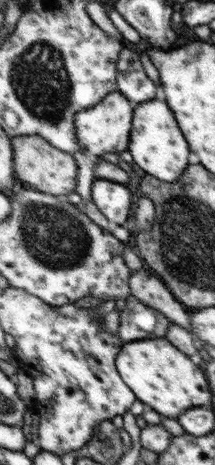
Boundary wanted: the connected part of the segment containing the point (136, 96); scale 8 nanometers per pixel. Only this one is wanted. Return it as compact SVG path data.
M127 48L121 49L119 60L116 61L116 84L116 90L135 105L153 100L155 94L159 92L145 75L139 62L139 55Z

